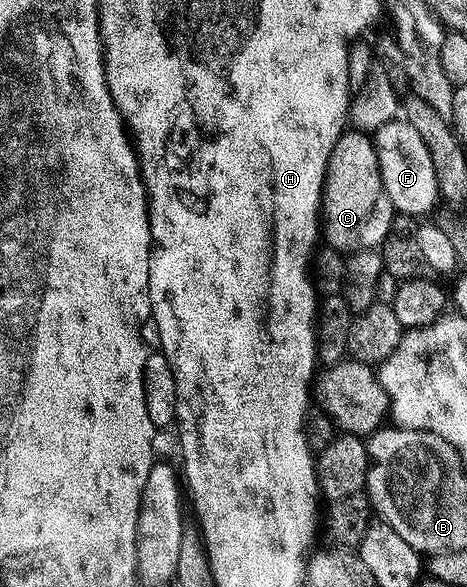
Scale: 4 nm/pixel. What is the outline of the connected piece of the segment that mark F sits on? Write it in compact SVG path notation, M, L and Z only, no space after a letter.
M396 118L393 122L385 122L381 130L373 133L377 162L381 182L385 186L385 194L389 194L389 202L396 213L423 218L426 212L440 203L438 175L434 173L433 160L430 158L429 147L414 129L407 118Z

